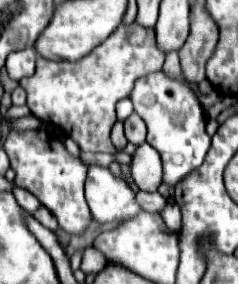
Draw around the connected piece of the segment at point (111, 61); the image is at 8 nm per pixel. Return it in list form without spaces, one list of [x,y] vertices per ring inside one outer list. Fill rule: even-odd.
[[[138,22],[120,24],[116,32],[76,62],[52,62],[38,56],[36,72],[30,78],[22,78],[20,86],[28,94],[30,112],[42,122],[60,126],[80,150],[116,154],[118,150],[110,140],[110,130],[116,122],[116,102],[128,98],[136,78],[162,70],[162,64],[164,52],[156,44],[154,28],[144,28]]]

